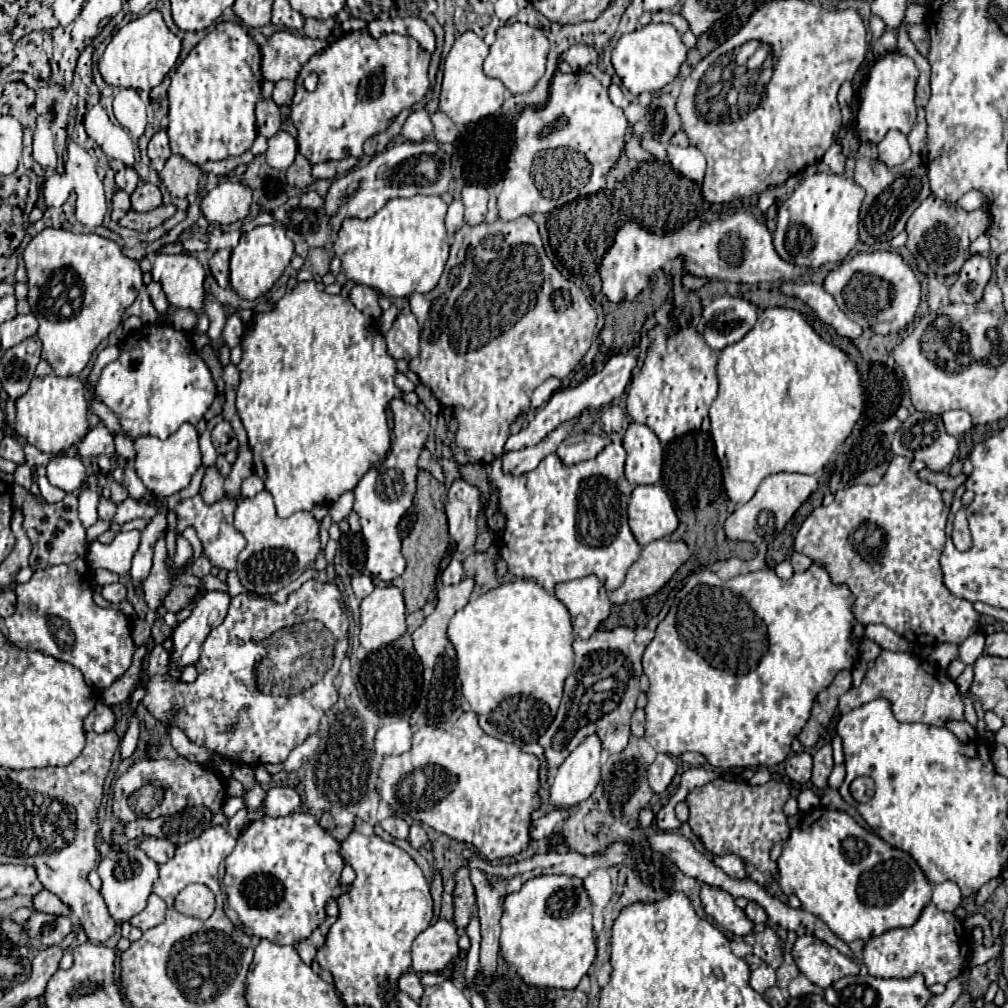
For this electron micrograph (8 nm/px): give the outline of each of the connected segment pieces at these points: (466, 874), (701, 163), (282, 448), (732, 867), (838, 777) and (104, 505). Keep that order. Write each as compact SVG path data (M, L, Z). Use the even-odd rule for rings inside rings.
M466 867L458 869L454 875L454 881L456 881L456 887L454 887L454 923L458 929L464 929L470 921L470 915L474 913L474 907L476 907L470 871Z
M668 145L668 161L672 163L674 171L686 175L688 179L694 179L696 183L702 183L705 176L706 160L696 147Z
M304 281L298 283L290 293L286 293L270 311L254 315L252 327L242 339L242 349L244 357L238 363L240 371L240 385L236 391L236 409L238 415L244 423L244 429L248 433L248 443L254 453L254 473L264 475L264 489L274 497L276 513L278 517L290 517L296 511L310 511L314 505L330 505L334 503L340 493L352 491L362 475L376 463L380 463L388 451L390 451L390 427L386 419L386 407L390 399L400 397L402 391L394 385L394 373L396 373L396 363L386 351L386 341L380 331L376 331L376 321L366 317L362 311L358 311L348 299L340 295L328 295L324 291L316 289L314 281Z
M720 855L720 857L714 857L712 859L714 865L718 865L726 875L734 877L734 879L744 879L746 877L746 869L744 869L744 863L738 855Z
M834 765L832 773L830 773L830 777L828 777L828 787L840 789L844 777L846 777L846 767L844 767L844 765Z
M100 499L100 505L98 505L98 515L100 515L100 519L104 519L104 521L112 521L112 517L114 517L114 513L116 513L116 505L110 501L110 499Z

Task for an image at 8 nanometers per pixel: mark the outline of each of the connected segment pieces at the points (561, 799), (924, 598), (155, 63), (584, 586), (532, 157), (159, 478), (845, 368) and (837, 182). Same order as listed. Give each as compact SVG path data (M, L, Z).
M590 735L558 767L550 787L550 801L556 809L572 811L584 803L600 781L600 739Z
M894 457L878 485L854 485L842 489L834 495L834 501L828 507L816 507L798 529L794 551L822 565L830 573L834 585L848 585L854 595L852 613L858 623L882 623L920 647L936 647L940 643L960 645L974 633L974 623L976 631L980 629L978 613L970 601L958 599L942 583L940 555L946 541L944 527L948 507L942 501L942 493L928 481L922 481L910 465L912 459Z
M154 9L118 29L118 33L106 47L98 63L98 69L102 73L102 79L112 87L150 91L152 87L160 85L168 71L176 65L180 49L182 49L180 39L166 27L160 11Z
M594 575L560 583L556 597L568 607L574 633L582 639L590 639L598 625L610 615L608 593Z
M554 73L550 85L550 99L544 109L524 109L516 121L516 153L504 177L504 187L498 195L498 217L514 221L520 215L548 213L568 201L598 193L606 187L606 173L614 159L624 149L626 117L622 109L614 107L608 89L590 73Z
M184 423L176 433L172 433L166 441L160 441L156 437L140 437L136 443L136 473L142 479L142 483L160 499L168 499L170 495L184 489L196 469L202 465L202 455L198 447L198 431L194 425Z
M784 307L762 311L756 325L738 343L720 351L718 381L720 391L710 407L710 433L722 467L724 489L734 503L748 503L768 475L782 471L814 475L822 471L834 449L850 435L864 407L856 365L844 351L826 343L801 313Z
M814 173L806 177L778 209L774 231L776 253L788 263L812 269L844 261L858 243L858 215L862 201L864 189L852 179L834 173Z

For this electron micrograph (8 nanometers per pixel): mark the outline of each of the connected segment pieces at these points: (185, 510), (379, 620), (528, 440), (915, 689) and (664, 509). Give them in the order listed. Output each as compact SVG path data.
M196 495L192 499L184 499L184 501L180 501L174 507L174 511L178 515L178 531L186 529L188 525L196 527L198 537L200 537L202 547L204 547L204 555L210 557L212 565L216 565L220 569L226 569L226 571L234 571L236 557L244 549L244 545L246 545L244 537L232 525L234 509L236 509L236 503L232 499L228 499L228 497L222 497L222 501L218 501L214 505L204 505L204 501L200 499L200 495Z
M376 587L360 603L360 645L376 651L406 633L404 599L398 587Z
M616 354L610 357L610 361L604 365L602 371L598 371L596 375L588 377L584 383L576 385L576 387L570 387L570 389L560 389L552 395L552 399L536 411L536 415L530 419L528 427L522 429L518 435L510 435L506 445L504 445L504 451L516 451L516 449L524 449L524 447L530 447L530 445L536 445L538 441L542 441L550 431L558 429L560 425L564 425L566 421L572 421L574 417L578 417L582 411L586 409L598 409L602 405L610 405L612 399L616 399L618 395L622 395L622 391L626 389L628 381L632 377L632 369L638 364L638 357L633 354Z
M882 651L876 659L876 665L868 669L868 673L864 675L862 685L858 689L846 691L840 697L838 711L844 715L854 707L884 697L892 703L894 717L898 717L898 721L906 721L906 723L922 721L926 725L938 725L938 727L944 727L948 721L964 721L964 703L960 699L956 683L946 673L936 673L936 671L942 669L934 667L926 659L918 659L908 653Z
M638 485L628 501L628 523L640 545L668 537L678 527L672 501L660 485Z

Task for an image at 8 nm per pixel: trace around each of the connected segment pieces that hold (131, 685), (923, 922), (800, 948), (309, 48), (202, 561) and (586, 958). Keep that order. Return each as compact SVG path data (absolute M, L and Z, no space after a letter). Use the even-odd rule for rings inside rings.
M146 645L136 649L130 669L100 695L104 705L108 705L108 707L120 705L138 689L138 683L142 681L142 675L144 675L144 657L146 655L148 655L148 647Z
M928 903L912 927L890 929L880 937L868 939L862 951L862 965L874 977L910 977L920 971L926 985L946 985L968 964L970 940L967 938L963 924L954 913L942 913L934 903Z
M812 935L798 937L792 955L800 973L804 973L820 989L828 989L834 981L840 981L846 975L860 973L860 965L854 959Z
M276 31L268 43L262 47L262 75L266 81L296 79L298 71L310 57L322 53L328 41L310 39L306 35L296 35L290 31Z
M198 557L196 561L194 561L194 565L192 565L192 573L196 575L196 577L206 577L208 573L210 573L210 569L212 569L212 565L210 565L210 561L206 561L206 557Z
M542 875L526 881L518 893L504 899L500 925L500 953L526 985L576 989L596 959L590 901L582 879Z

